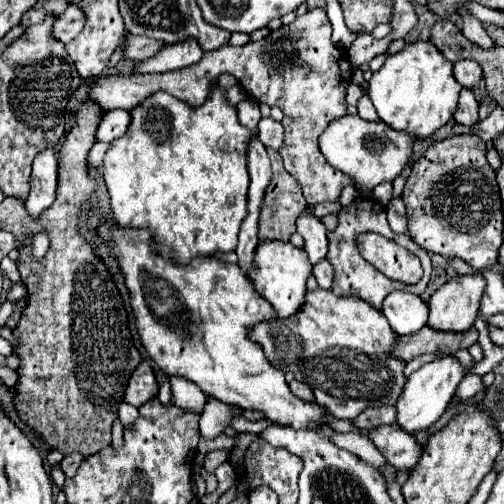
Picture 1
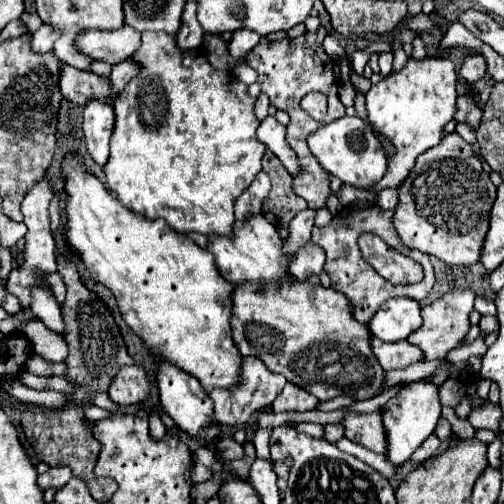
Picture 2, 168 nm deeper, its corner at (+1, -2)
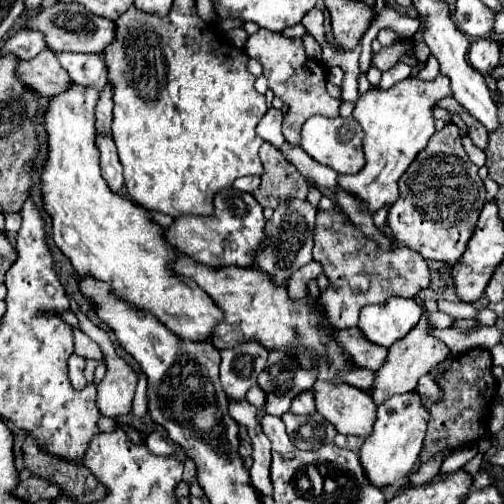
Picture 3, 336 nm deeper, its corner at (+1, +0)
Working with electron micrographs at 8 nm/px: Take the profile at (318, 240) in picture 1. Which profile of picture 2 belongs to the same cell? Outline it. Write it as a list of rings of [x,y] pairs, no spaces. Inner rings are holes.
[[[309,243],[289,265],[289,273],[295,279],[307,279],[309,275],[319,275],[325,265],[325,253],[321,247]]]

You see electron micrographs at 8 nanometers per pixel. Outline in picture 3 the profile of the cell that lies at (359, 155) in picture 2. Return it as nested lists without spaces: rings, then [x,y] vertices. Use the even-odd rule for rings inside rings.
[[[309,117],[301,129],[301,147],[321,165],[335,169],[339,175],[355,175],[365,165],[363,157],[363,129],[353,117]]]

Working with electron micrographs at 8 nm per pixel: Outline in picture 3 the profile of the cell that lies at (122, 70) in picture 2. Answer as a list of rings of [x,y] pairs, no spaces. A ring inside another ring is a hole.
[[[107,83],[107,87],[99,93],[99,101],[97,101],[97,107],[95,107],[95,117],[97,117],[97,127],[101,131],[111,131],[109,125],[111,125],[111,109],[113,109],[113,85]]]

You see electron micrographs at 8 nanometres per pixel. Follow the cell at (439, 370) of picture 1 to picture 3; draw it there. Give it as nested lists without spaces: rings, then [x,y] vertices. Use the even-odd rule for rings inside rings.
[[[417,391],[393,395],[391,399],[383,401],[379,405],[373,435],[363,441],[361,451],[359,451],[359,459],[363,463],[363,469],[367,471],[369,479],[377,487],[385,487],[385,485],[403,481],[409,475],[415,461],[419,459],[421,447],[423,447],[423,437],[427,431],[427,423],[429,423],[429,411],[423,405],[423,399]]]

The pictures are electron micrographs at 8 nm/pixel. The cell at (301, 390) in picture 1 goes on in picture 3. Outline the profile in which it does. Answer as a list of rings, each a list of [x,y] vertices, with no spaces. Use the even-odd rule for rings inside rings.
[[[301,391],[293,401],[291,401],[291,413],[295,415],[307,415],[315,411],[315,395],[313,391]]]

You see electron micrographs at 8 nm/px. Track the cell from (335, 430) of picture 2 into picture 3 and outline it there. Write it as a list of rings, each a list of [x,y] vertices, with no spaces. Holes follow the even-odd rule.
[[[317,411],[309,415],[285,413],[283,423],[287,425],[287,431],[299,449],[319,449],[325,443],[333,443],[337,435],[335,427]]]

